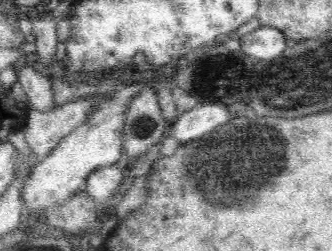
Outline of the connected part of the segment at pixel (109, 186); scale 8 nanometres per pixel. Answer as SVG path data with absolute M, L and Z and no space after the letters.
M110 164L96 168L86 180L84 191L92 200L102 206L111 199L117 187L122 183L123 172L119 166Z

